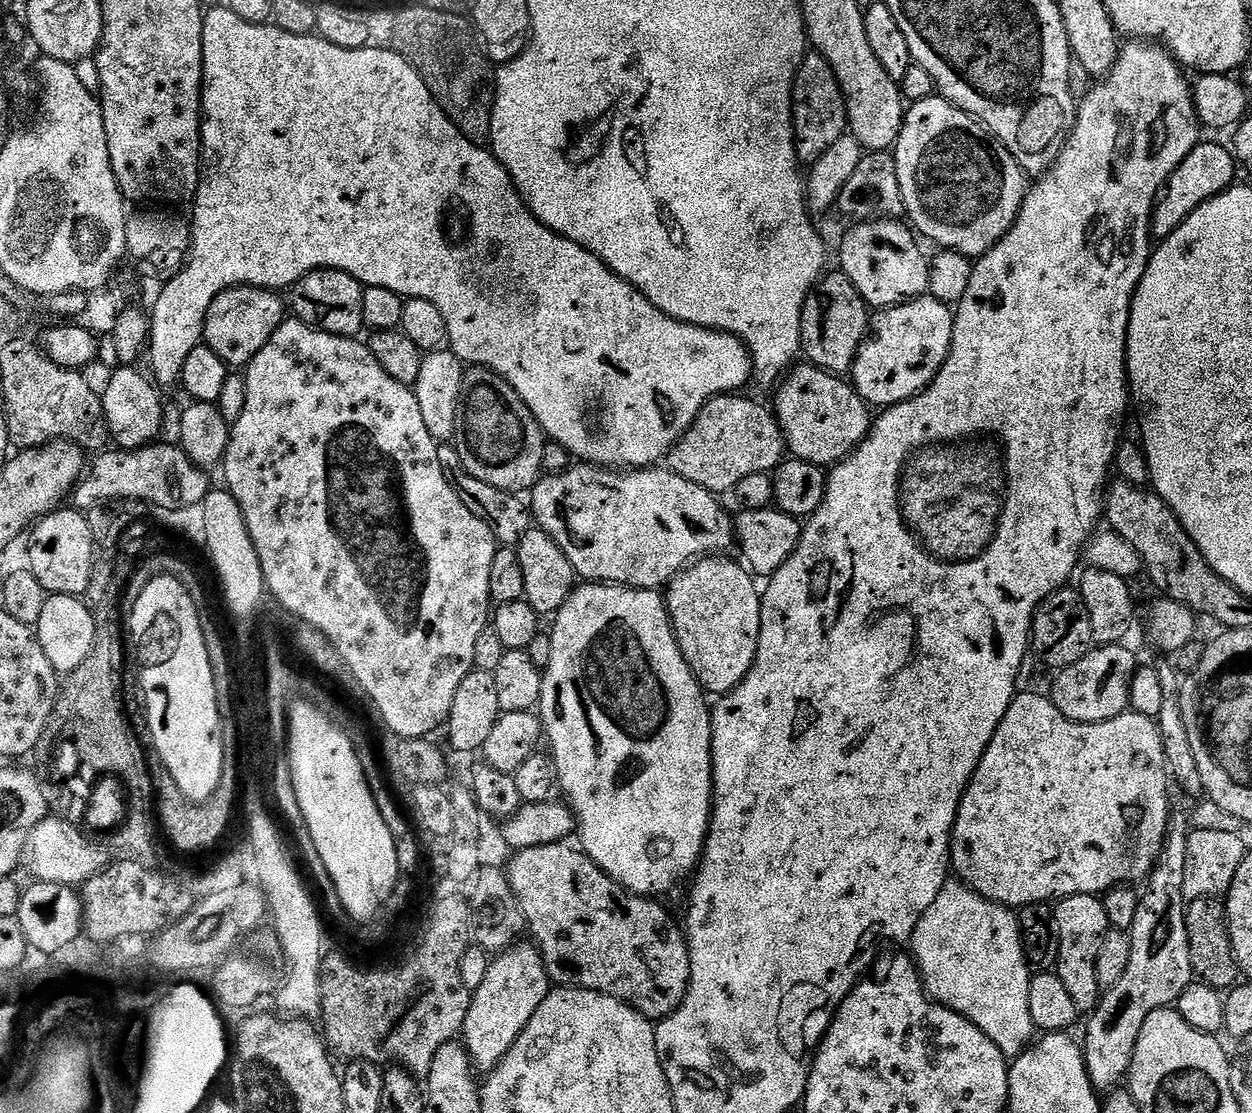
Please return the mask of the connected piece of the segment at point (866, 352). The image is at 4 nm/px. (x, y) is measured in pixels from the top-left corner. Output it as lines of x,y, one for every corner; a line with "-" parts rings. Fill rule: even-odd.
930,294
877,311
864,345
850,369
851,383
864,403
891,406
923,392
948,361
953,319
953,309

